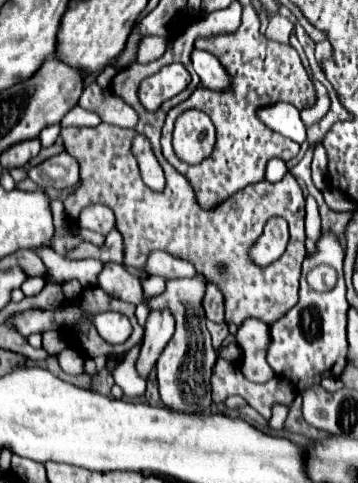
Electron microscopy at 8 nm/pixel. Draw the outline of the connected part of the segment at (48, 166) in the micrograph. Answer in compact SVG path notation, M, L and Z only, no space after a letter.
M66 152L48 158L40 166L32 168L28 172L30 180L38 184L38 188L48 190L64 190L64 188L74 188L78 184L78 172L80 164Z

